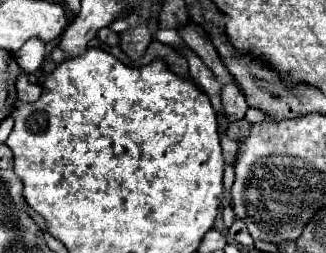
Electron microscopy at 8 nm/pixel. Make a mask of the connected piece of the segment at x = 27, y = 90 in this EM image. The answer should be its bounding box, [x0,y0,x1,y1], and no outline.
[17,73,41,103]

